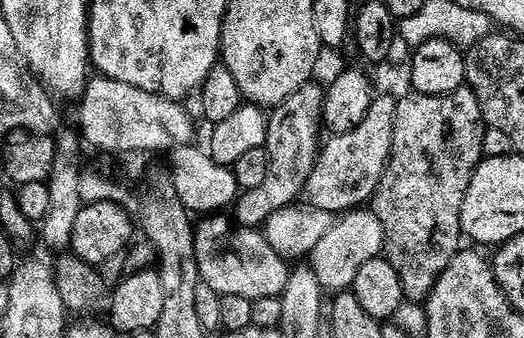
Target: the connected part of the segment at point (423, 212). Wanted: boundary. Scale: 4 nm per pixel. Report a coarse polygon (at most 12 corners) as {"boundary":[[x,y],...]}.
{"boundary":[[468,88],[398,98],[372,209],[406,302],[463,245],[488,127]]}

